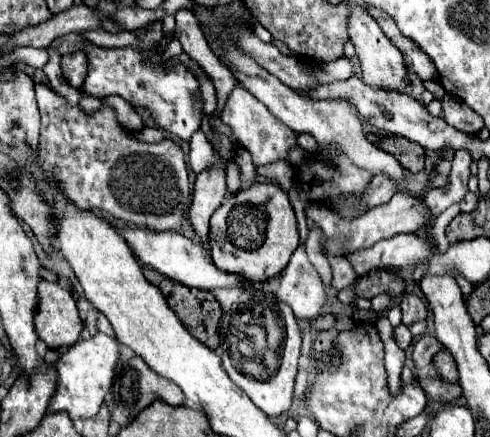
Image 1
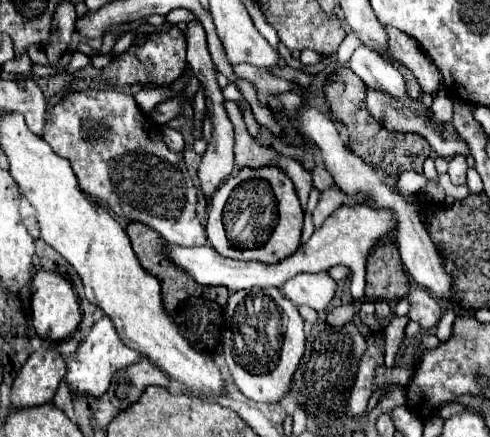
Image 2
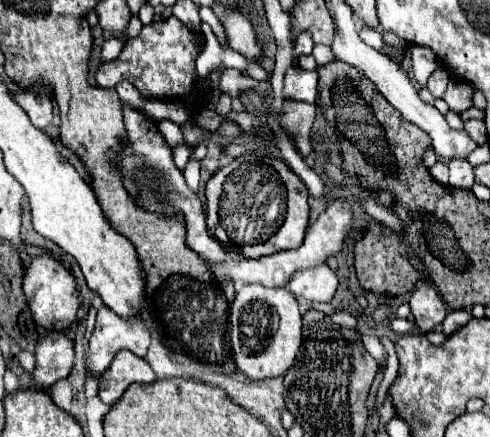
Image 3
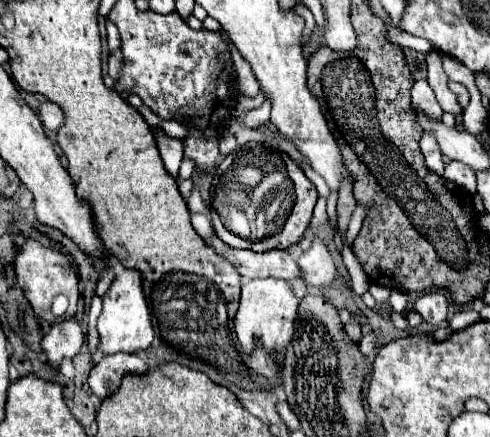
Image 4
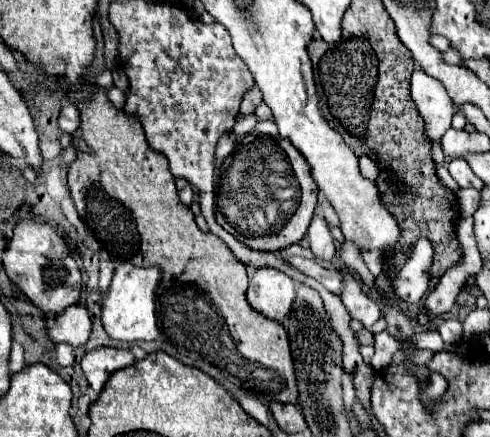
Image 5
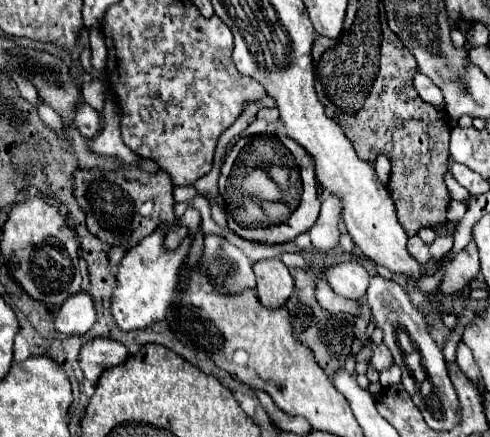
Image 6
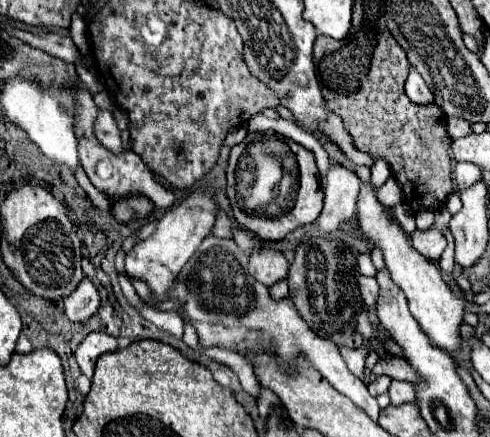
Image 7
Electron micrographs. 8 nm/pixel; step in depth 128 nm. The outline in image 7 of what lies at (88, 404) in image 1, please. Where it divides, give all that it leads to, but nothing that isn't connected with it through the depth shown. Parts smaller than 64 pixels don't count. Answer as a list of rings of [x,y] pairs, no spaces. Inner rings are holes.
[[[196,192],[186,202],[174,206],[172,210],[166,210],[158,220],[154,234],[150,238],[146,238],[144,242],[138,242],[126,254],[126,258],[124,258],[126,276],[146,282],[146,286],[152,292],[150,302],[142,300],[146,306],[154,306],[154,304],[168,300],[168,294],[174,288],[180,270],[190,260],[190,256],[196,252],[200,242],[212,232],[216,212],[218,212],[218,204],[214,200],[214,194],[212,192]]]

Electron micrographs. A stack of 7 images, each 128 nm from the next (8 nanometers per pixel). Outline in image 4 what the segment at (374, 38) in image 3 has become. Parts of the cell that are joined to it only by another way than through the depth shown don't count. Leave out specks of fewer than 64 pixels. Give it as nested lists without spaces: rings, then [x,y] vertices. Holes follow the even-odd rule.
[[[388,30],[386,34],[388,42],[400,46],[400,48],[408,48],[408,50],[414,50],[414,52],[422,52],[422,54],[428,54],[432,50],[432,44],[424,38],[416,38],[412,34],[404,34],[404,32],[396,32],[396,30]]]

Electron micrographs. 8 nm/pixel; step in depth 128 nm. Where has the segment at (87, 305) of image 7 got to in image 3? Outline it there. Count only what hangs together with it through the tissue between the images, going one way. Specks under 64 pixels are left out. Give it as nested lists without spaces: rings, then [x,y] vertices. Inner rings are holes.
[[[50,332],[36,344],[36,368],[32,372],[38,388],[48,390],[54,382],[66,378],[74,364],[72,340],[64,334]]]

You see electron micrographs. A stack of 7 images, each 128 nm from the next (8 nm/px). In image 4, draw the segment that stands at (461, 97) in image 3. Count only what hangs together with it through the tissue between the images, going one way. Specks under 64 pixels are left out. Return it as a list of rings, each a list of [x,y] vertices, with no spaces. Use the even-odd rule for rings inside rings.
[[[448,82],[448,86],[450,86],[450,88],[452,88],[452,92],[456,94],[456,98],[458,98],[460,106],[462,106],[462,108],[466,108],[470,100],[470,94],[467,88],[464,88],[464,86],[462,86],[462,84],[458,84],[458,82]]]

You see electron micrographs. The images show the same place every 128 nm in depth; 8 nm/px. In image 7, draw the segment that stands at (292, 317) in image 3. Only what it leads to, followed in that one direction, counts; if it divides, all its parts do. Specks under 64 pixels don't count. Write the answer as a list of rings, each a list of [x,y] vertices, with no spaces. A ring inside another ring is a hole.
[[[264,246],[262,250],[250,254],[250,272],[258,282],[270,288],[278,280],[286,280],[288,260],[280,250]]]

